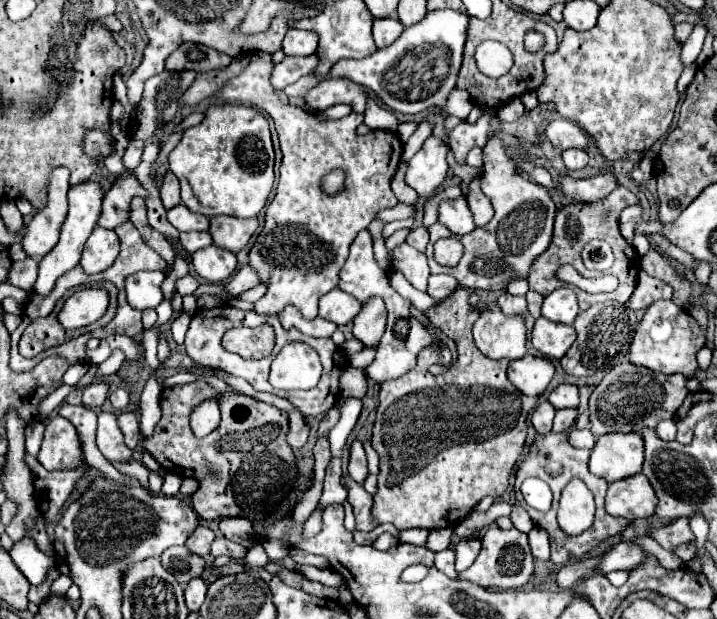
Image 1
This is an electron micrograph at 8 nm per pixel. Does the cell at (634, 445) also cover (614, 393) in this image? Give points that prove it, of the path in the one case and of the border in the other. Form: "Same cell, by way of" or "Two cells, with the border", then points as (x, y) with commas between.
Two cells, with the border (597, 437), (603, 436), (604, 434), (616, 432), (637, 432), (642, 434)

